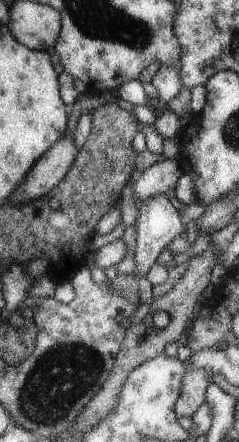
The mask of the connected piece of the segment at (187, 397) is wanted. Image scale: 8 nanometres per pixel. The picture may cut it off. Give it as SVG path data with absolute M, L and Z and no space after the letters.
M191 368L184 379L181 395L176 403L176 414L186 424L193 417L194 413L206 402L206 395L209 386L215 376L207 375L203 368Z

